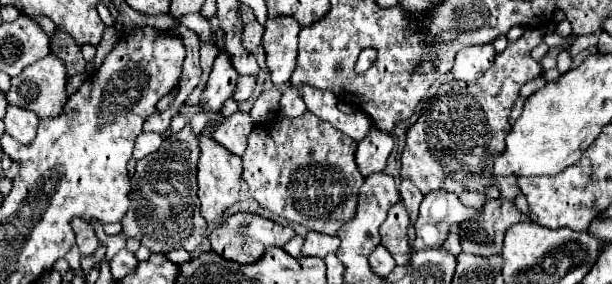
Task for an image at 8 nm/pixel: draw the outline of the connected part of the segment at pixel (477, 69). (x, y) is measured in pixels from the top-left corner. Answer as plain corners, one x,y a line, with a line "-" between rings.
474,45
458,51
452,67
452,75
458,81
474,81
478,79
494,61
494,47
492,45

